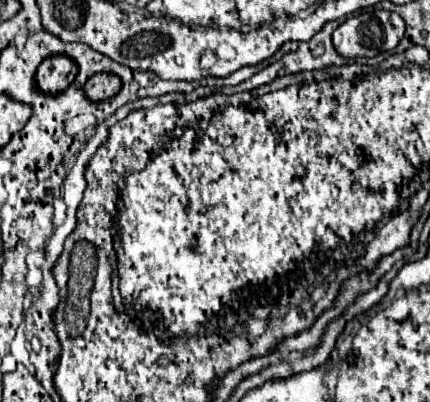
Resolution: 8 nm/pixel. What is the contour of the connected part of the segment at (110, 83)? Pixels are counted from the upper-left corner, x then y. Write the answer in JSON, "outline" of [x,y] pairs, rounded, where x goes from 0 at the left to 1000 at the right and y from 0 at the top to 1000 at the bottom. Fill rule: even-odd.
{"outline":[[[253,179],[216,184],[198,209],[198,234],[207,249],[249,249],[281,224],[281,194]]]}

